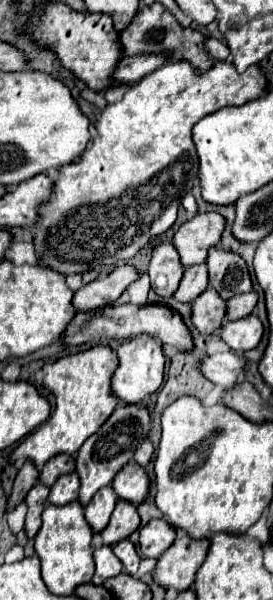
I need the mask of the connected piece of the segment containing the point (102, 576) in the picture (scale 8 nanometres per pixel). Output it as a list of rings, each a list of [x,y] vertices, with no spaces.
[[[110,546],[94,550],[94,564],[96,564],[96,574],[92,578],[94,584],[104,584],[104,580],[118,576],[122,572],[122,562],[114,556]]]

